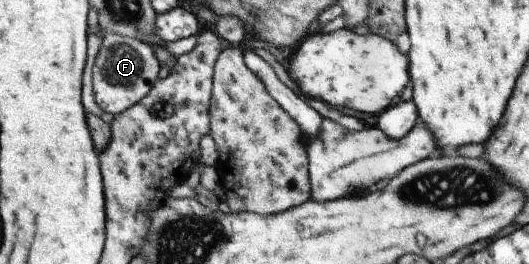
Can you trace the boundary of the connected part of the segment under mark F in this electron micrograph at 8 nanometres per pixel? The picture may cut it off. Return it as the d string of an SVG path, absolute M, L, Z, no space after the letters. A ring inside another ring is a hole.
M104 33L93 64L93 96L107 118L119 114L144 98L157 80L157 58L147 44L135 38Z

